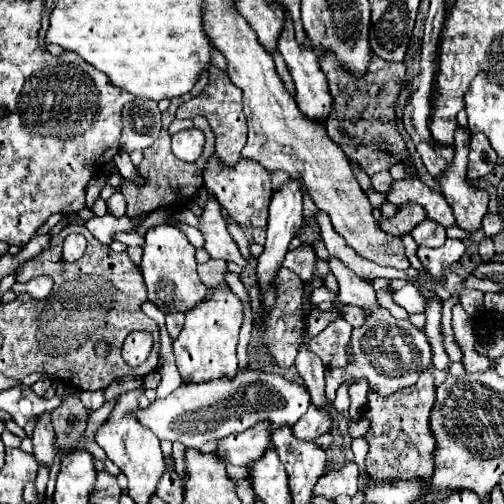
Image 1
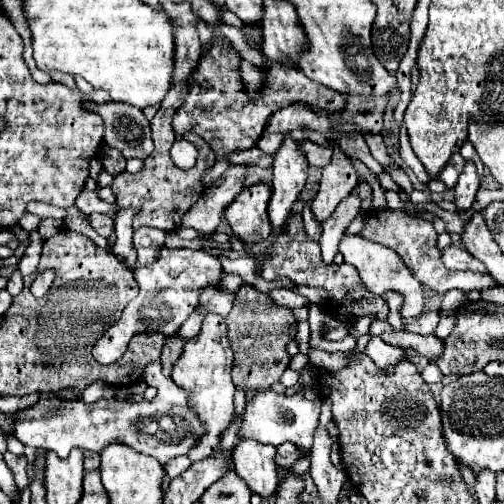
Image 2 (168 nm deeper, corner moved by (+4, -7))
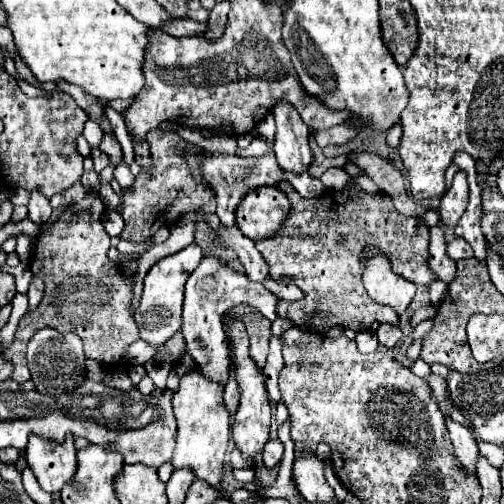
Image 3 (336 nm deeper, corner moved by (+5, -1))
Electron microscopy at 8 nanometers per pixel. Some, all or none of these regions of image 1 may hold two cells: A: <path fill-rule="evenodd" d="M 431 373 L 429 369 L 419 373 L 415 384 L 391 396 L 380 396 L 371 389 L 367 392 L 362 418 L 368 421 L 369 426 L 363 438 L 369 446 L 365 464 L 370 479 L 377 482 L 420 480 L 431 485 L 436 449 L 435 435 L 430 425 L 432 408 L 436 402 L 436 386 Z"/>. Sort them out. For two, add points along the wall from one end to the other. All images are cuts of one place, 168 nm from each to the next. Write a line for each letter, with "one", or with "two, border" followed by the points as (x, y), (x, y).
A: one

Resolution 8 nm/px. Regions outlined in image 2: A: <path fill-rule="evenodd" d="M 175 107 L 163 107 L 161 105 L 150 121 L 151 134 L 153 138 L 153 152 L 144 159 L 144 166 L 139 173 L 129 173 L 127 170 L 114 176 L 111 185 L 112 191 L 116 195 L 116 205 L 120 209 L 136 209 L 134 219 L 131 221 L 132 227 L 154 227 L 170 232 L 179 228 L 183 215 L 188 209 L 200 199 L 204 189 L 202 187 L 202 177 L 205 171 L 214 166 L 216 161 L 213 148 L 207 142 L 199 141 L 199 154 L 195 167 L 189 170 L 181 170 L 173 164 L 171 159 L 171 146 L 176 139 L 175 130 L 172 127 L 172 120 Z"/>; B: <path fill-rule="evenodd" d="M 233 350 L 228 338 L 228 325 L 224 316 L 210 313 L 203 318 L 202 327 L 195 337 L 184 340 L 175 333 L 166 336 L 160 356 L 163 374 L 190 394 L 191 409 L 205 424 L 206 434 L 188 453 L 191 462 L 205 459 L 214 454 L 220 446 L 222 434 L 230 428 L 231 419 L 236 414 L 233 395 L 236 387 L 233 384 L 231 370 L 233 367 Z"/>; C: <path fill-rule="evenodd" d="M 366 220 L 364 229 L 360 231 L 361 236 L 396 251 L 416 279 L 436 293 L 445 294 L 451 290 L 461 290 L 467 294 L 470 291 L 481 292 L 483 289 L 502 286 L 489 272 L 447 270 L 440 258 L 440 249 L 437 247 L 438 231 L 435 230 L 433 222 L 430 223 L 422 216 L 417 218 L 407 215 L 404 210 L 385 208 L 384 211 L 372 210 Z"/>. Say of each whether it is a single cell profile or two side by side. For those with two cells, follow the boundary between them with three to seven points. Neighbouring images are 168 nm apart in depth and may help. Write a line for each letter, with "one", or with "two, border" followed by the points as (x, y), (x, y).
A: one
B: two, border (186, 340), (170, 368), (170, 375)
C: one

